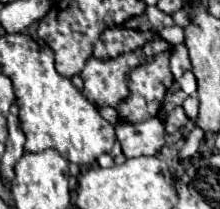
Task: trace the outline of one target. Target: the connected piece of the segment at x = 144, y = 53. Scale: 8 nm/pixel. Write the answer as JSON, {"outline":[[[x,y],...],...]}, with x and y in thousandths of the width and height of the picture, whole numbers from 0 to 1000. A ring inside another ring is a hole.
{"outline":[[[705,187],[686,206],[659,206],[650,225],[614,234],[614,244],[586,244],[586,254],[559,254],[559,263],[532,263],[523,282],[441,282],[441,273],[414,273],[395,282],[377,340],[368,340],[368,378],[377,378],[377,455],[386,474],[405,474],[441,522],[459,512],[514,512],[532,522],[532,502],[577,474],[586,455],[586,426],[577,426],[577,359],[595,330],[650,311],[650,301],[677,301],[705,263],[741,254],[741,244],[768,244],[777,215],[741,187]]]}

